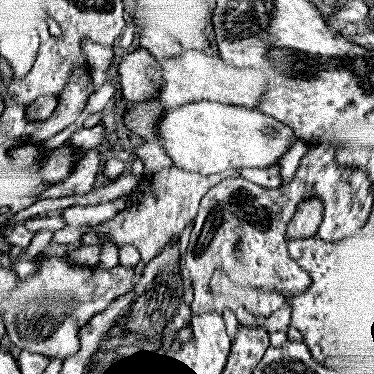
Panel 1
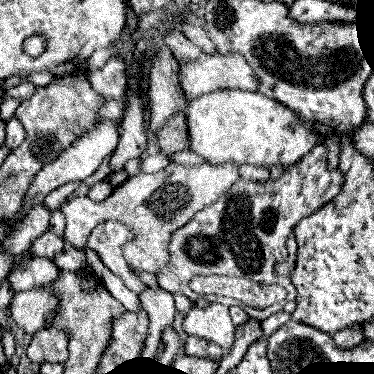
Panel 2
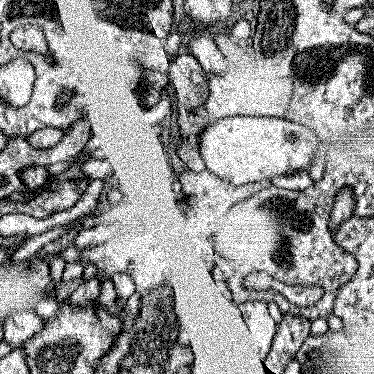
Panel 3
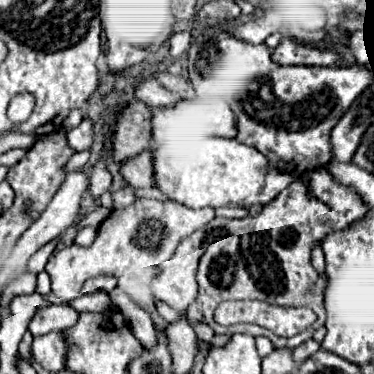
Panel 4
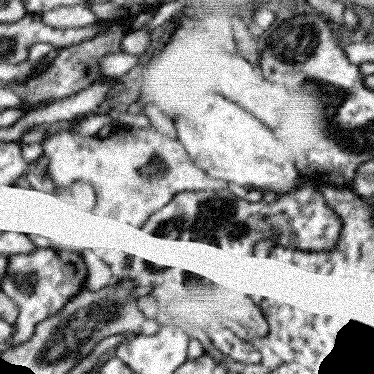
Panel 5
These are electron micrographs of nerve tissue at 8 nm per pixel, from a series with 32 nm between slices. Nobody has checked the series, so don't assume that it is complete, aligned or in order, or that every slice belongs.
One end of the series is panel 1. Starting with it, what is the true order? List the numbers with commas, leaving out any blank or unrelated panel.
1, 3, 5, 4, 2

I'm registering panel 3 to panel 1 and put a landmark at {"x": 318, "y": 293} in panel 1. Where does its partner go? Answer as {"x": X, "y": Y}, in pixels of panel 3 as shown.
{"x": 361, "y": 277}

